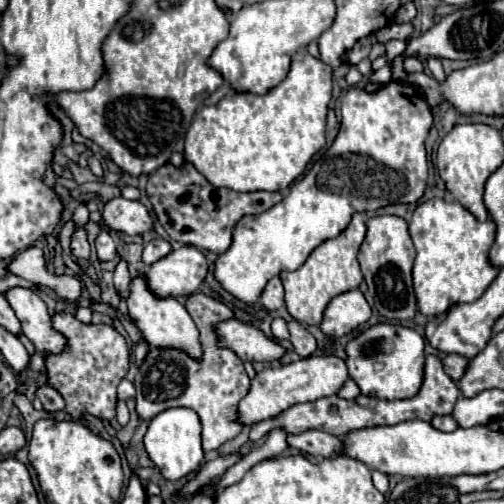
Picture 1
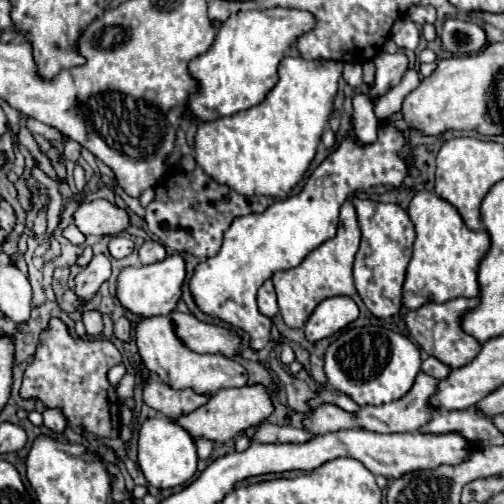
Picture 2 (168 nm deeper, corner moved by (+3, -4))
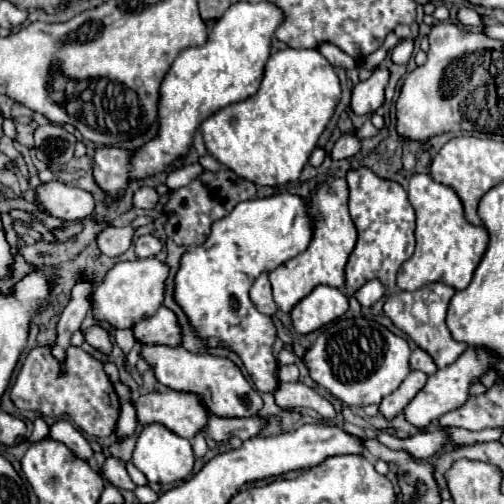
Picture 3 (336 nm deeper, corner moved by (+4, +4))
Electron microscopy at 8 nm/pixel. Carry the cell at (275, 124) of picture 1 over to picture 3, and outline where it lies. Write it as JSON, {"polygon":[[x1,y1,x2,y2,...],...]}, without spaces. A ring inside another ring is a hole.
{"polygon":[[305,48,277,50,269,56,265,64,263,82,251,98,221,108,201,124,205,146,209,154,215,156,223,166,231,168,235,174,239,174,245,180,251,180,253,184,275,186,275,188,293,184,299,180,299,174,307,164,309,154,317,146,319,136,323,134,327,122,331,120,339,96,341,96,339,78,333,66,317,50,305,50]]}

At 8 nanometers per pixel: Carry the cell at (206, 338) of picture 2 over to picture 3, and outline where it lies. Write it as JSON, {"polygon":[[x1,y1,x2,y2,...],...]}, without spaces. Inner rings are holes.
{"polygon":[[161,306,153,316,139,320,139,324,133,326,133,334,141,344,179,346,181,340,177,316,165,306]]}

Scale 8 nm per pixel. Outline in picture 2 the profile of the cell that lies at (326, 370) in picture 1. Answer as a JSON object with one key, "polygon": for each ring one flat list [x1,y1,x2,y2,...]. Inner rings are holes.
{"polygon":[[254,384,254,386,244,386,244,388,224,388,216,392,208,404,202,408,194,410,192,414,180,416,178,422,192,434,192,438,208,438,212,442,228,442,242,434,244,430,252,426,260,426,268,416,274,412,274,402,272,396,268,394,266,386]]}

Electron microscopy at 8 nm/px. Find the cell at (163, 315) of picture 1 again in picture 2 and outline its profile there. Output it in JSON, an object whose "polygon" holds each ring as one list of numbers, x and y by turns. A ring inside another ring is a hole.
{"polygon":[[170,316,140,318,134,332,136,332,138,352,146,368,158,374,158,378,172,388,178,388,178,390,192,388,200,394,206,394,206,392,218,392,230,386,246,386,246,370,236,360,226,358,222,354,198,354,198,352,192,352,188,346,184,346,180,336,176,336,176,328]]}

